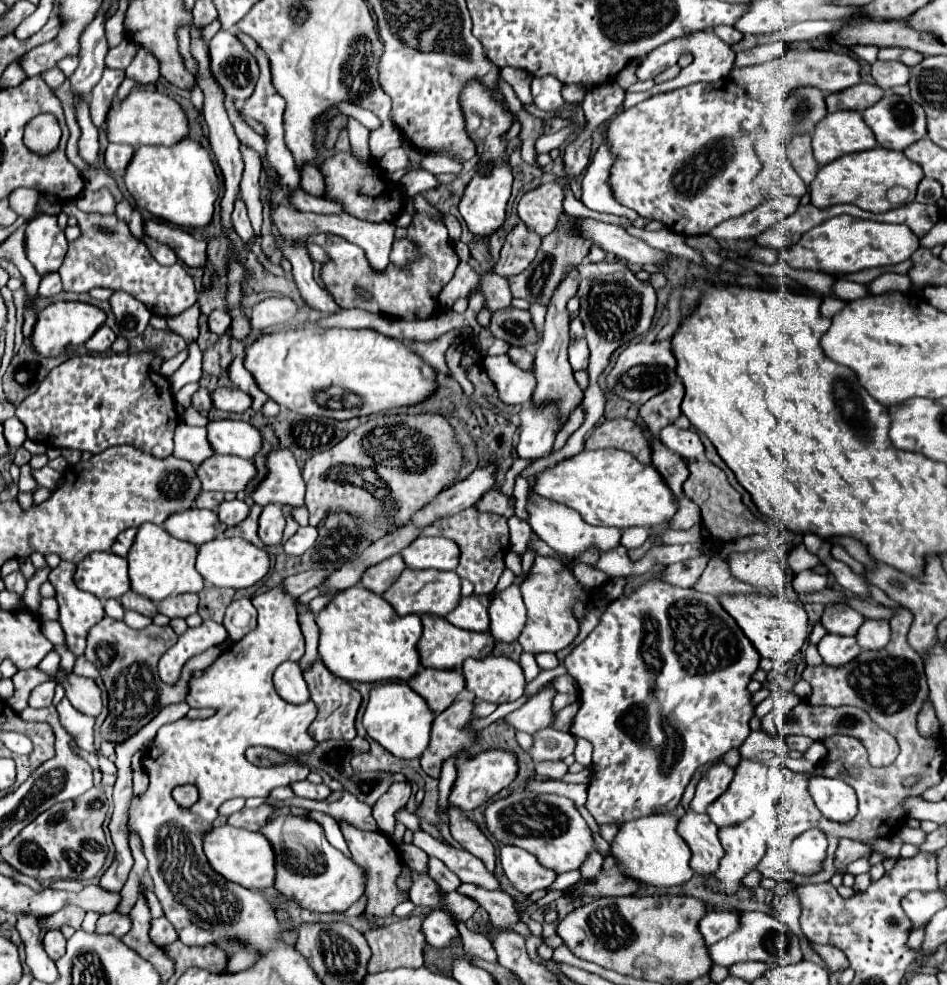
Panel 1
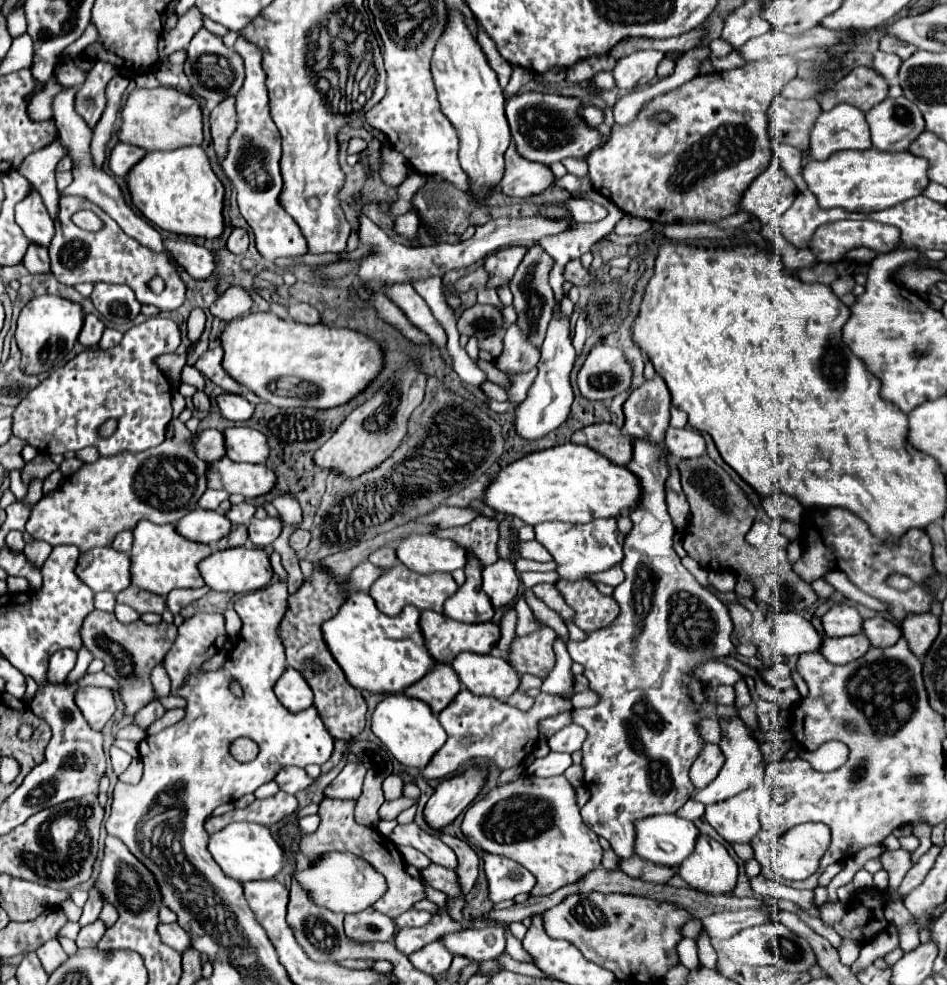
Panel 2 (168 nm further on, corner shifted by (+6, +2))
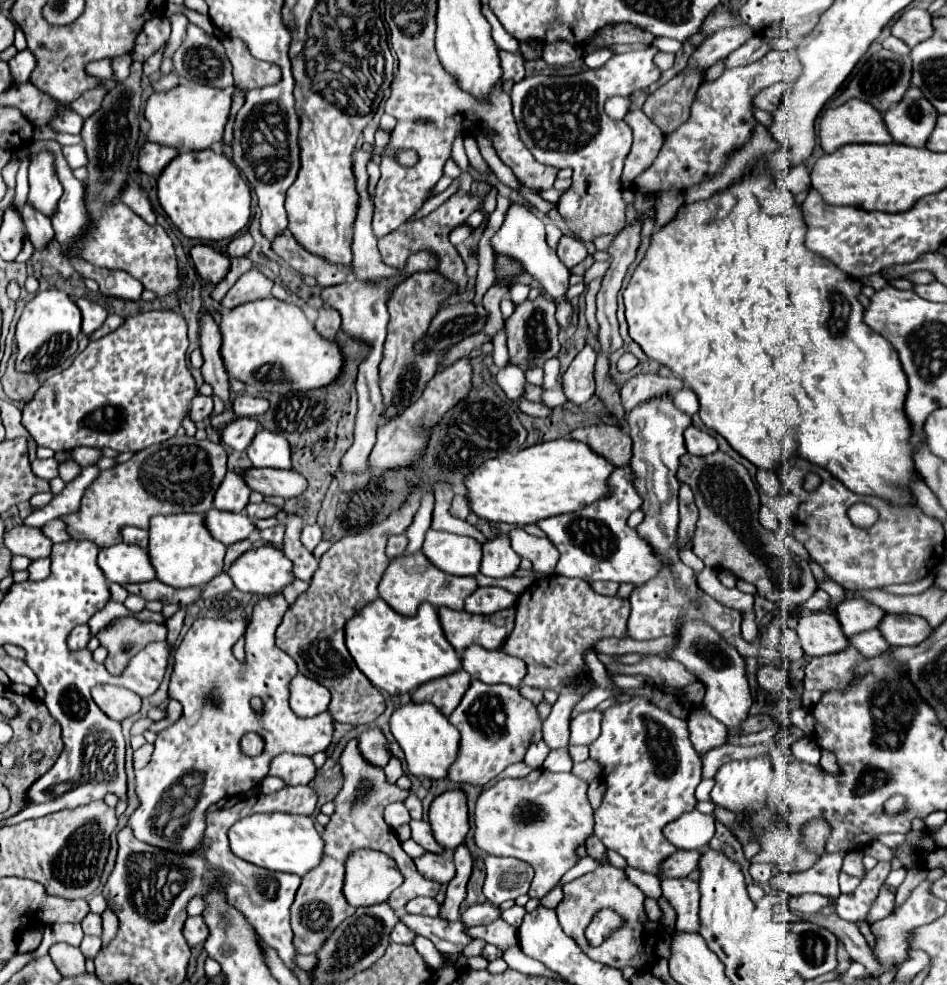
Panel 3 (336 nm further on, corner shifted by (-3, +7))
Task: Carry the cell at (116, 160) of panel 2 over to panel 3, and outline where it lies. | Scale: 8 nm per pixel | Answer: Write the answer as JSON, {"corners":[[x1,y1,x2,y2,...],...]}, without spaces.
{"corners":[[146,142,140,150,140,158,138,158,138,168,142,172,146,172,148,176,160,176,160,172,164,170,164,166,168,166,168,162,172,158,176,158,178,150,170,148,170,146,160,146,160,144,152,144]]}

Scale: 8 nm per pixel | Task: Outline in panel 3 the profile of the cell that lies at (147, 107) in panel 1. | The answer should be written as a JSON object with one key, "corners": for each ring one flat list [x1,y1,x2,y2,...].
{"corners":[[180,84,168,92,154,92,148,102,144,116,150,122,148,142,172,146,178,150,206,150,218,144,224,136,224,126,230,116,232,98,222,88,206,84]]}

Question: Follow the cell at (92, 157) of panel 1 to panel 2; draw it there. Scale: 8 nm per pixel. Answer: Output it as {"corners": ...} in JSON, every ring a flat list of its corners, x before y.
{"corners":[[55,141,51,147,29,155,19,169,19,173,40,193,44,205,57,205,55,169,67,153,69,149,61,141]]}

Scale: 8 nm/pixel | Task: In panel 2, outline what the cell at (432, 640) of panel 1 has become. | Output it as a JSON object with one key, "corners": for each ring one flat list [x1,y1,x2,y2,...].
{"corners":[[421,611,421,633,425,639,425,647,429,651,429,655,437,661,437,663,451,663,459,653,463,651,471,651,471,653,491,653,491,649,497,645,501,631,497,625,493,623,479,623,479,625,467,625,467,623,459,623,453,621,441,613,435,611]]}

